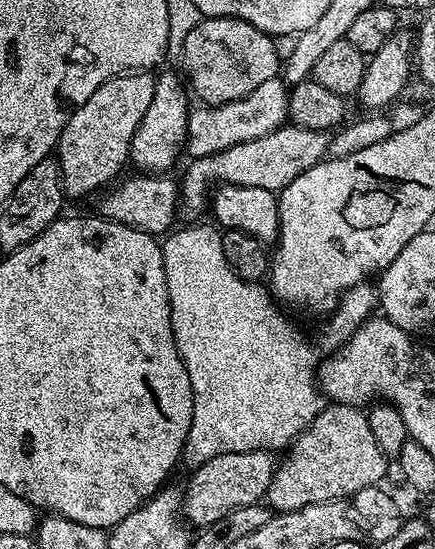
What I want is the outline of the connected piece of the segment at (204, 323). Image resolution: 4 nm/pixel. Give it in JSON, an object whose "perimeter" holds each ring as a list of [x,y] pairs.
{"perimeter":[[[211,222],[208,223],[200,223],[197,227],[184,227],[181,231],[179,229],[173,230],[162,243],[166,289],[168,290],[170,309],[172,310],[172,332],[174,333],[178,353],[186,365],[186,373],[190,373],[190,385],[194,397],[192,424],[190,425],[188,442],[184,444],[182,456],[183,466],[188,466],[188,469],[198,468],[214,457],[222,457],[222,453],[279,452],[281,449],[287,448],[300,432],[306,430],[314,421],[316,414],[322,409],[322,392],[317,380],[308,383],[308,367],[316,367],[312,363],[312,355],[308,355],[308,347],[296,347],[296,334],[290,333],[288,325],[284,323],[288,315],[275,302],[265,303],[265,292],[257,284],[240,279],[234,273],[234,269],[230,269],[230,265],[226,261],[226,253],[222,253],[221,228]]]}

